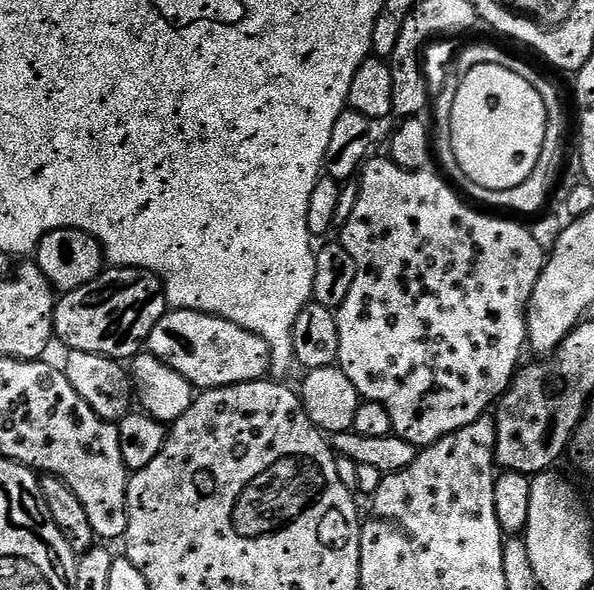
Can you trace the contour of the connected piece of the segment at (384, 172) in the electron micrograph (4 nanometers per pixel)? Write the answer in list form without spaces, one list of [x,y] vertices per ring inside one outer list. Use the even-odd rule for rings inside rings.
[[[370,158],[362,166],[359,172],[359,190],[355,209],[349,220],[340,228],[339,242],[347,249],[347,253],[351,253],[351,257],[355,257],[357,272],[355,282],[351,284],[351,294],[335,312],[339,325],[337,363],[341,371],[347,373],[347,377],[351,377],[351,385],[355,385],[362,400],[369,402],[370,399],[371,402],[378,403],[379,406],[385,407],[386,413],[389,414],[384,415],[381,411],[368,411],[368,409],[357,411],[353,422],[353,431],[356,434],[363,437],[387,437],[395,434],[411,446],[424,449],[433,443],[438,443],[443,437],[471,425],[479,416],[486,414],[509,390],[509,385],[513,382],[513,377],[522,362],[520,361],[521,350],[526,350],[527,347],[529,298],[532,297],[541,270],[545,267],[547,251],[546,248],[541,248],[540,241],[527,228],[512,223],[512,221],[517,222],[512,218],[494,217],[492,214],[474,209],[456,190],[453,192],[439,176],[432,175],[432,170],[408,171],[394,163],[392,158],[384,158]]]

